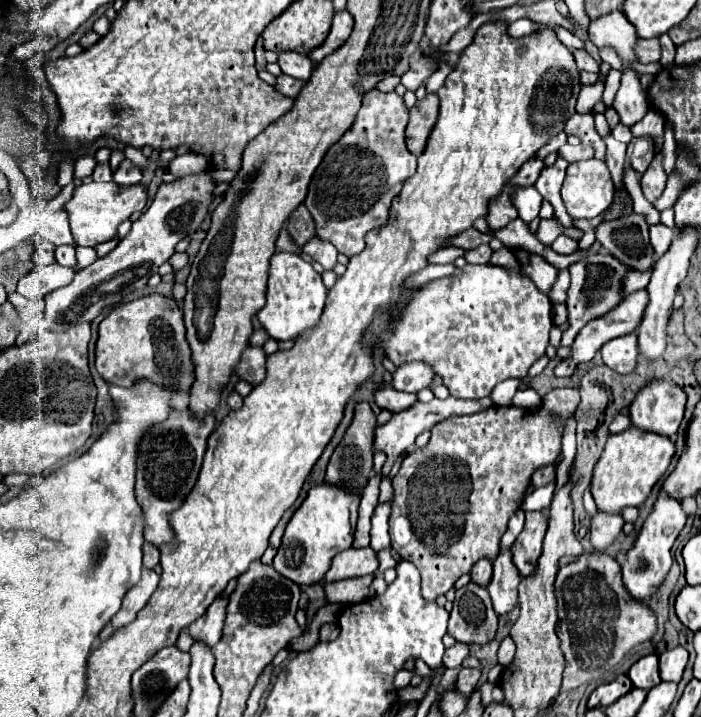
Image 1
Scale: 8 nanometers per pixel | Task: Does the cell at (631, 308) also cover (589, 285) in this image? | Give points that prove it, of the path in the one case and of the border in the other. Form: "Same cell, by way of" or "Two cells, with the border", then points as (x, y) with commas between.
Two cells, with the border (570, 347), (574, 344), (575, 338), (583, 326), (591, 323), (591, 320), (607, 315), (607, 312), (614, 311), (622, 303), (622, 300)

